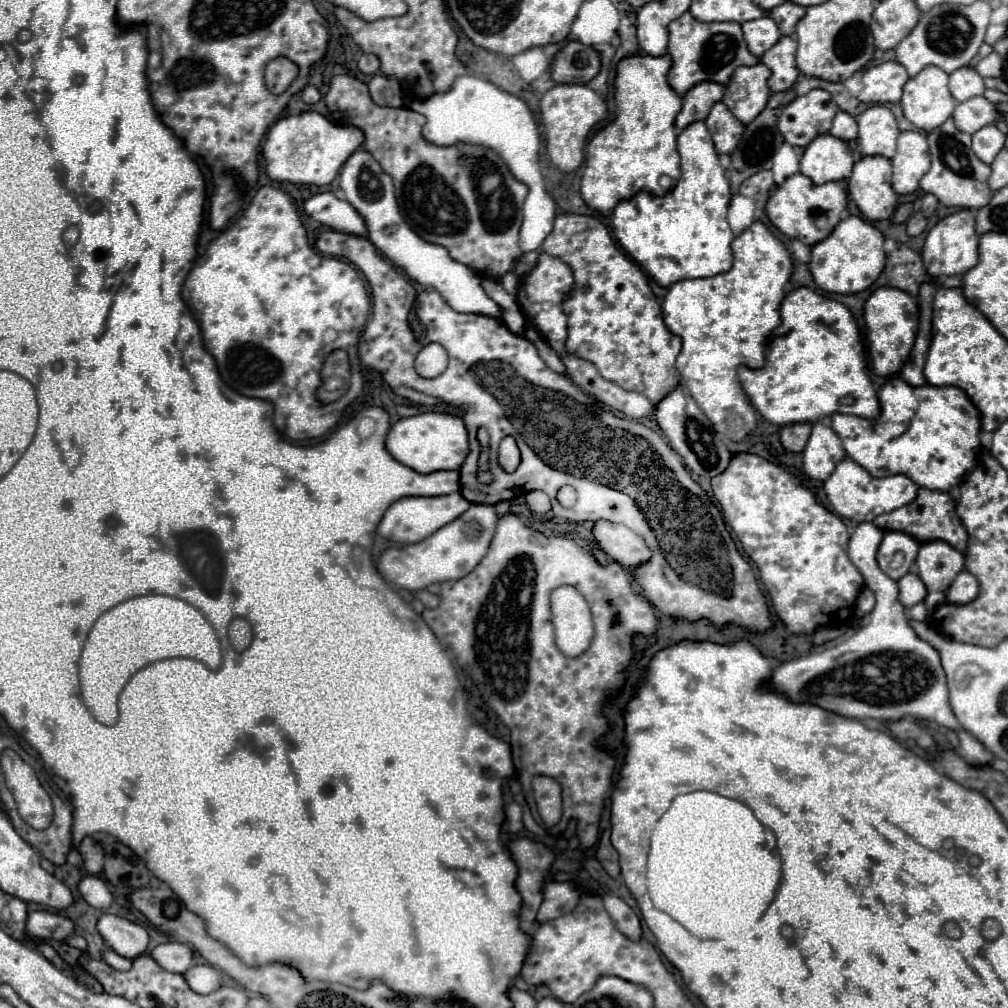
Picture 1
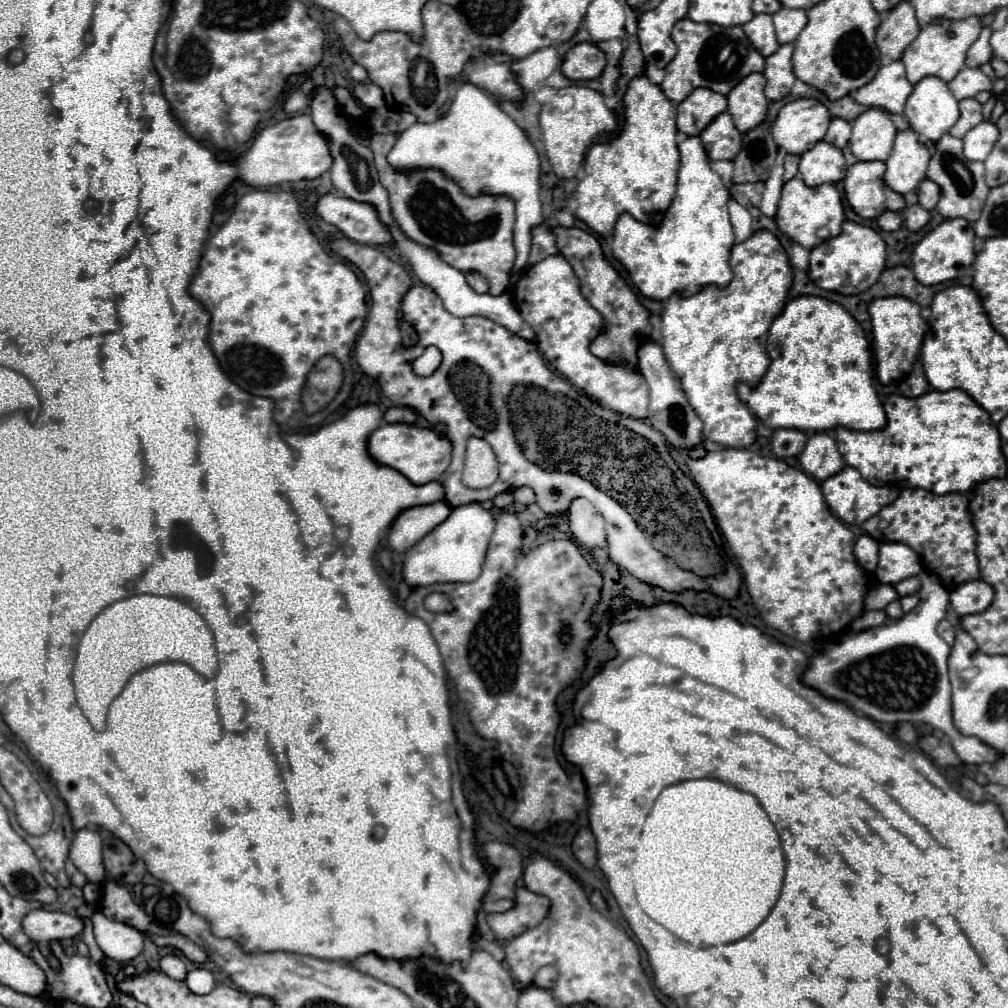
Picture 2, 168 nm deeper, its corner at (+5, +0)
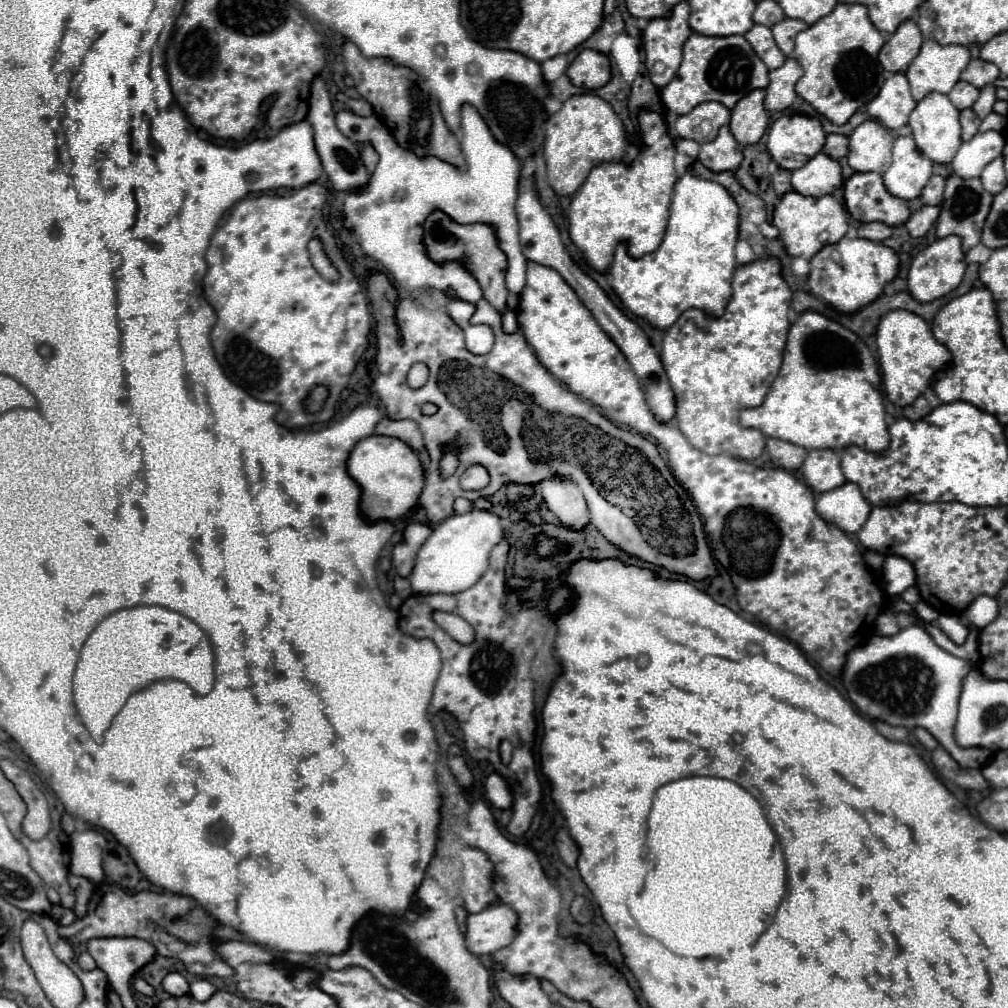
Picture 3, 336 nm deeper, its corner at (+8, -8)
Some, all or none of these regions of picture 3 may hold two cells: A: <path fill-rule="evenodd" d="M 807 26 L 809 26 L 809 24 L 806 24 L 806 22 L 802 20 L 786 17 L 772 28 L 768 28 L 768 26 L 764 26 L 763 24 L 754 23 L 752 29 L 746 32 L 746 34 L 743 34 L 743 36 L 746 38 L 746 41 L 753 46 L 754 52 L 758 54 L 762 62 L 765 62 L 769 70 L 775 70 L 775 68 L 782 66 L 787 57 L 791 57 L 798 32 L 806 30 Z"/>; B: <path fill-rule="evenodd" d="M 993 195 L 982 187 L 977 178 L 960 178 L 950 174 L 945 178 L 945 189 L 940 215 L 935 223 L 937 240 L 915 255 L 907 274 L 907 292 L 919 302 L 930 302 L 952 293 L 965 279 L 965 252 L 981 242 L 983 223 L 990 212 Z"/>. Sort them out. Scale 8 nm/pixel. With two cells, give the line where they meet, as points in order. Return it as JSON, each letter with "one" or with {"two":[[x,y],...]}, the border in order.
{"A":{"two":[[771,28],[775,44],[787,56]]},"B":{"two":[[937,239],[945,235],[957,235],[961,239],[962,248],[965,251]]}}

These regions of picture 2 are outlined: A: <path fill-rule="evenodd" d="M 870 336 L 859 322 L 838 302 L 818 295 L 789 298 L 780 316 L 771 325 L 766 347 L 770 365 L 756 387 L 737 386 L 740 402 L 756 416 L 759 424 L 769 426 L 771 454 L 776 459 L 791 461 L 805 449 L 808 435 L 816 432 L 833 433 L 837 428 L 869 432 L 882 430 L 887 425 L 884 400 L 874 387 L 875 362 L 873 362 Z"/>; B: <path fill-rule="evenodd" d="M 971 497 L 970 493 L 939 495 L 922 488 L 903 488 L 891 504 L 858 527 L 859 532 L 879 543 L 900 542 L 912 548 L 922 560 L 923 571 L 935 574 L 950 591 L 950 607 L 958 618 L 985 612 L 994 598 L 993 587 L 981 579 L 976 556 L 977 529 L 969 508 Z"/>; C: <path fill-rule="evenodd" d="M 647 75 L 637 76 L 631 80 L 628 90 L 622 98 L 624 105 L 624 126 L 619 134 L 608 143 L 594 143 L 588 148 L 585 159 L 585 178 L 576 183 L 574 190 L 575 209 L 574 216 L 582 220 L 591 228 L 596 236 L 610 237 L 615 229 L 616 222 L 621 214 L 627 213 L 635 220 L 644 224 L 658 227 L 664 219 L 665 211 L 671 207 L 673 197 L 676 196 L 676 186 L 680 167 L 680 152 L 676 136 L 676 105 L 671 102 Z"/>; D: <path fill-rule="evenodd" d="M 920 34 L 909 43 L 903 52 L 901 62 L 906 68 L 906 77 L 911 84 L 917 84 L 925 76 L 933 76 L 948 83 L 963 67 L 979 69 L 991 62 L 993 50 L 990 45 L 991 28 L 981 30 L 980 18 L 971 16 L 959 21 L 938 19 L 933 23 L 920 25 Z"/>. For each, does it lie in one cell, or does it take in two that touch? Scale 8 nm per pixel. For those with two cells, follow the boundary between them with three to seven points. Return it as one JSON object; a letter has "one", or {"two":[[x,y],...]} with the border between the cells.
{"A":{"two":[[770,430],[778,427],[792,427],[804,430],[808,434]]},"B":{"two":[[980,579],[959,583],[950,591]]},"C":"one","D":{"two":[[981,30],[974,42],[966,50],[965,66]]}}

